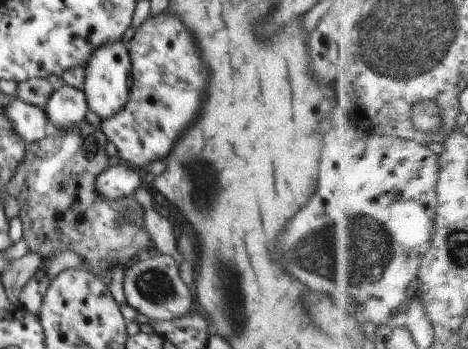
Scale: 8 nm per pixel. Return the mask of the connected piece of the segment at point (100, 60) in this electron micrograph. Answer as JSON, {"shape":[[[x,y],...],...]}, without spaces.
{"shape":[[[110,41],[93,50],[91,57],[85,64],[83,91],[90,110],[98,114],[101,119],[111,117],[119,112],[128,102],[129,92],[133,83],[132,63],[128,46],[122,41]]]}

